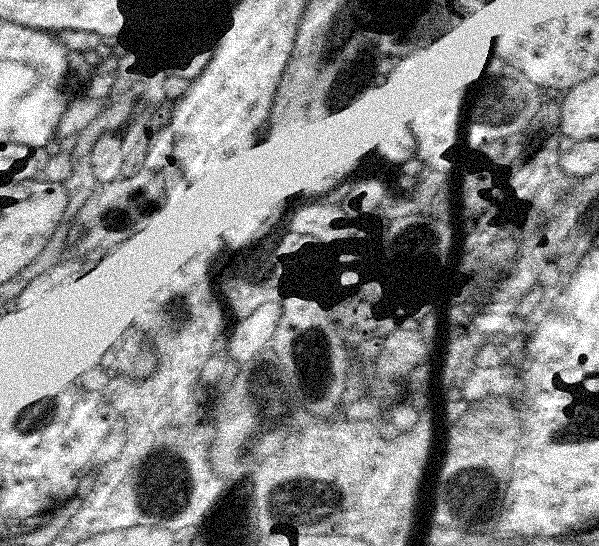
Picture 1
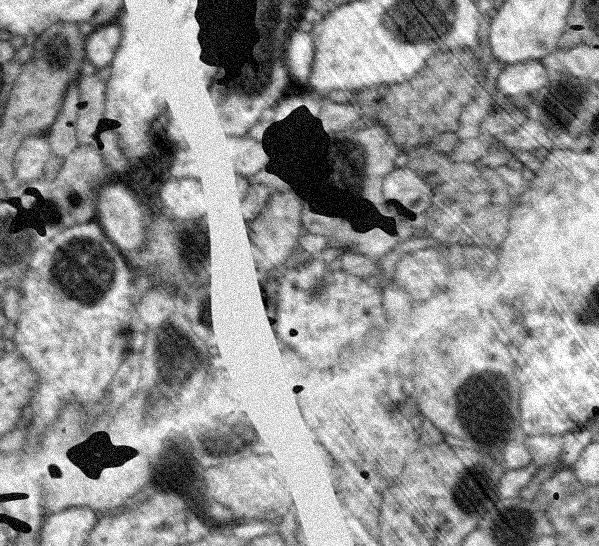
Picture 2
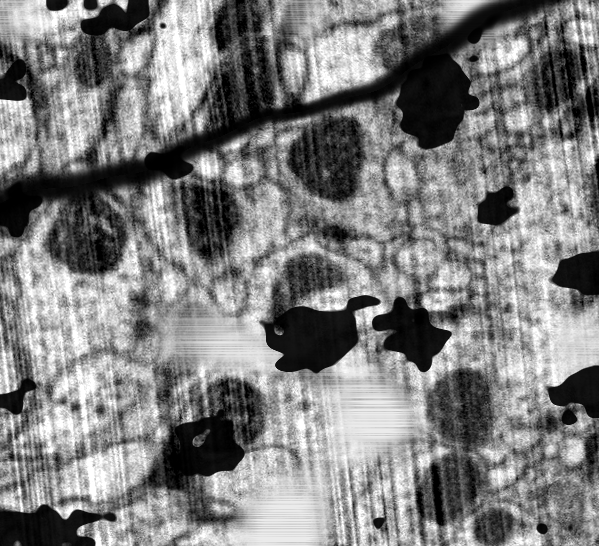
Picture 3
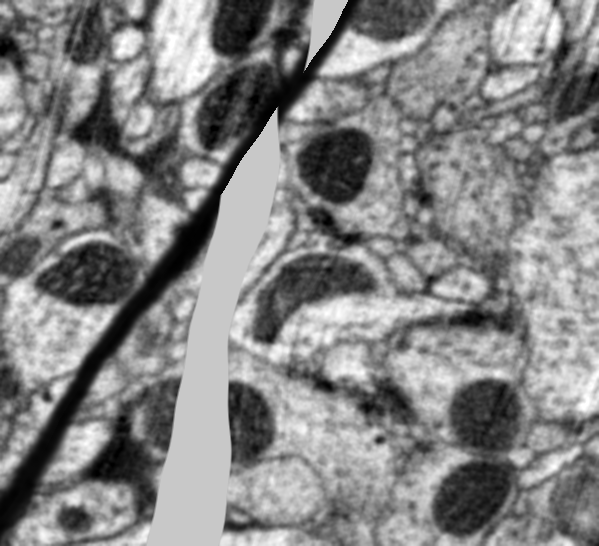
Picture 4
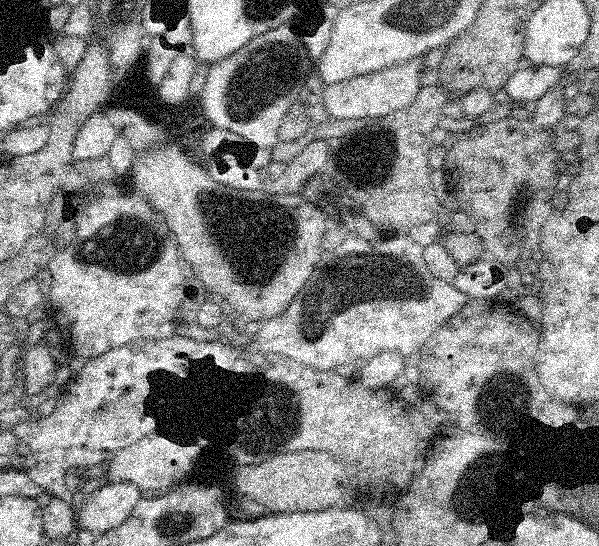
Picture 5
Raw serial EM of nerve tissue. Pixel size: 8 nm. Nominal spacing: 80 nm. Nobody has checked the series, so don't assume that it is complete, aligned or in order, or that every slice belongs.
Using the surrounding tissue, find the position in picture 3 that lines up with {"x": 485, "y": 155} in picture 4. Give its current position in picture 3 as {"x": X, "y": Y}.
{"x": 475, "y": 144}

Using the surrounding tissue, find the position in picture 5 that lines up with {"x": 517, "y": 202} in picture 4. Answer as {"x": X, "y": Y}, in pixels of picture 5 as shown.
{"x": 548, "y": 192}

